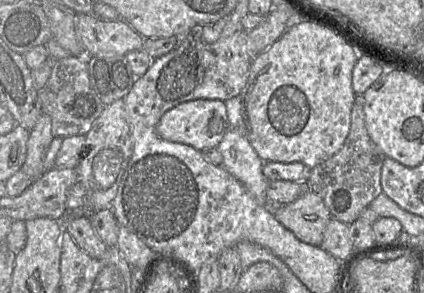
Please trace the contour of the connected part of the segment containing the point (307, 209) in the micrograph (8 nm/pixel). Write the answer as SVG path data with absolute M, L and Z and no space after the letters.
M310 191L291 203L270 207L277 221L301 241L320 246L330 211L323 200Z

